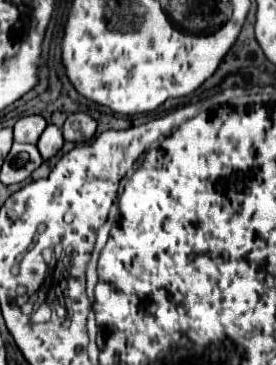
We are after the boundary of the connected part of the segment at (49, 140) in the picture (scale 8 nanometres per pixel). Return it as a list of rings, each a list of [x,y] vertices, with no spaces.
[[[48,125],[44,129],[44,135],[40,137],[38,141],[38,149],[40,149],[40,155],[44,159],[50,159],[54,157],[64,145],[64,137],[62,137],[62,131],[56,127],[56,125]]]

